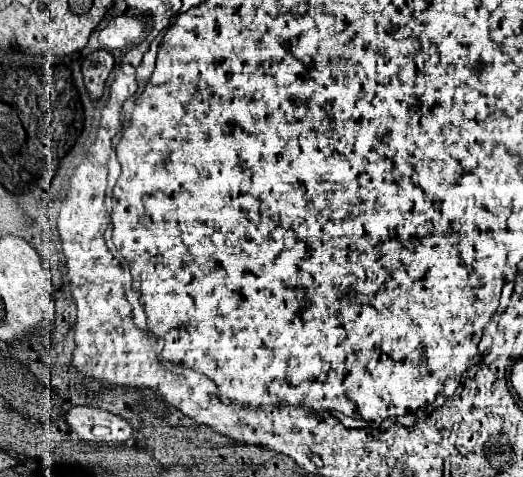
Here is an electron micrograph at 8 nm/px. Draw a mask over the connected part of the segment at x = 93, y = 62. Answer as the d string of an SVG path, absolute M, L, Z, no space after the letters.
M96 50L88 54L88 58L82 64L82 74L84 74L84 84L90 94L90 100L98 100L104 92L104 82L114 66L114 56L106 50Z

